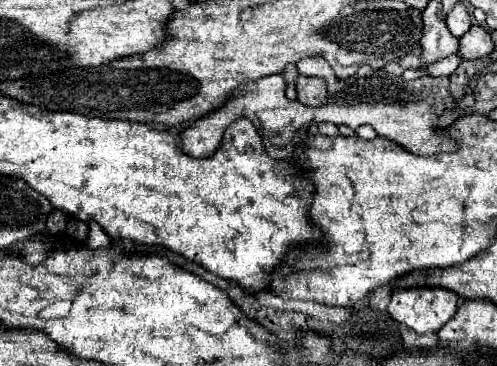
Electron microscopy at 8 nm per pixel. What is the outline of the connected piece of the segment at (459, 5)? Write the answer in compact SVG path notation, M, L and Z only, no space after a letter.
M456 2L456 8L452 8L452 12L448 12L446 16L446 24L456 38L462 38L470 30L470 12L464 2Z

